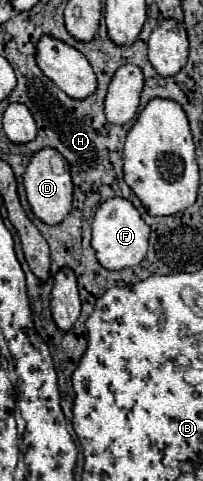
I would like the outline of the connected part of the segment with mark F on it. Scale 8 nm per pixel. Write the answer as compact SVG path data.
M111 198L103 202L93 218L93 236L91 246L95 250L95 256L99 264L107 270L123 270L137 266L145 260L147 254L147 238L149 238L149 226L143 222L137 208L127 202L125 198Z

